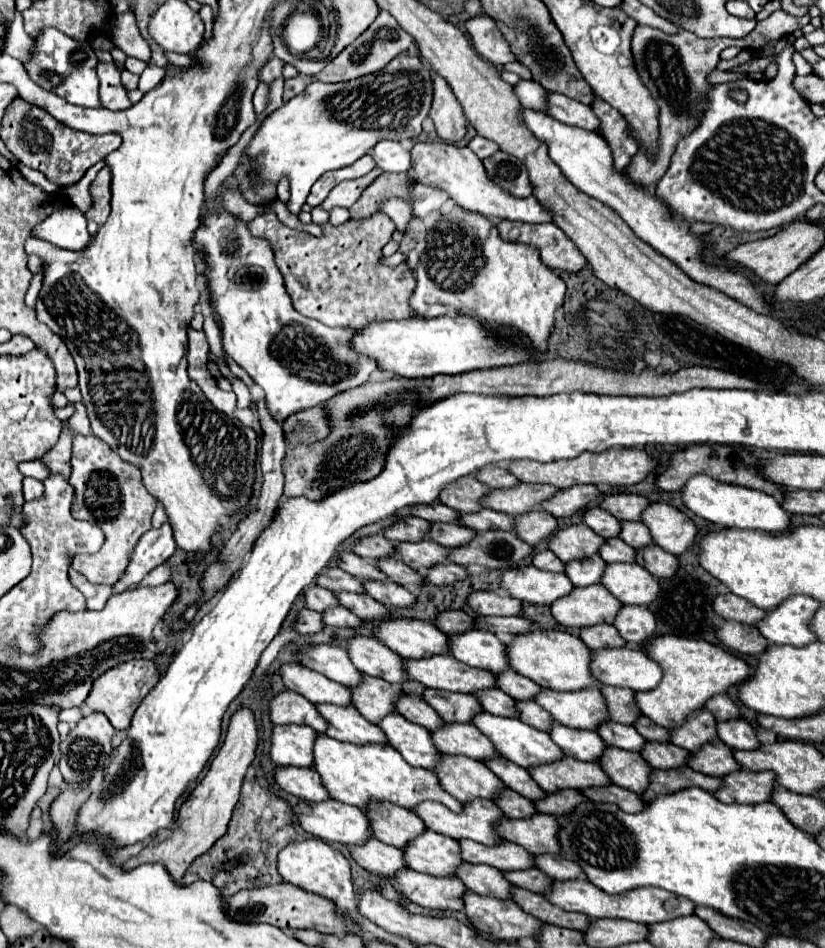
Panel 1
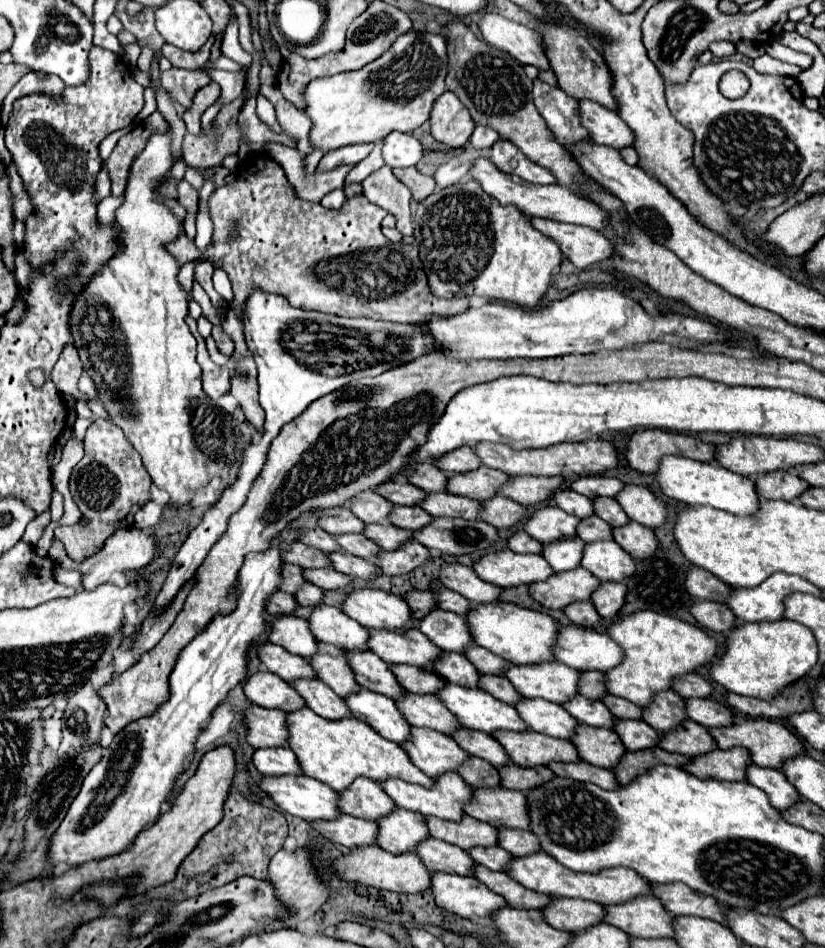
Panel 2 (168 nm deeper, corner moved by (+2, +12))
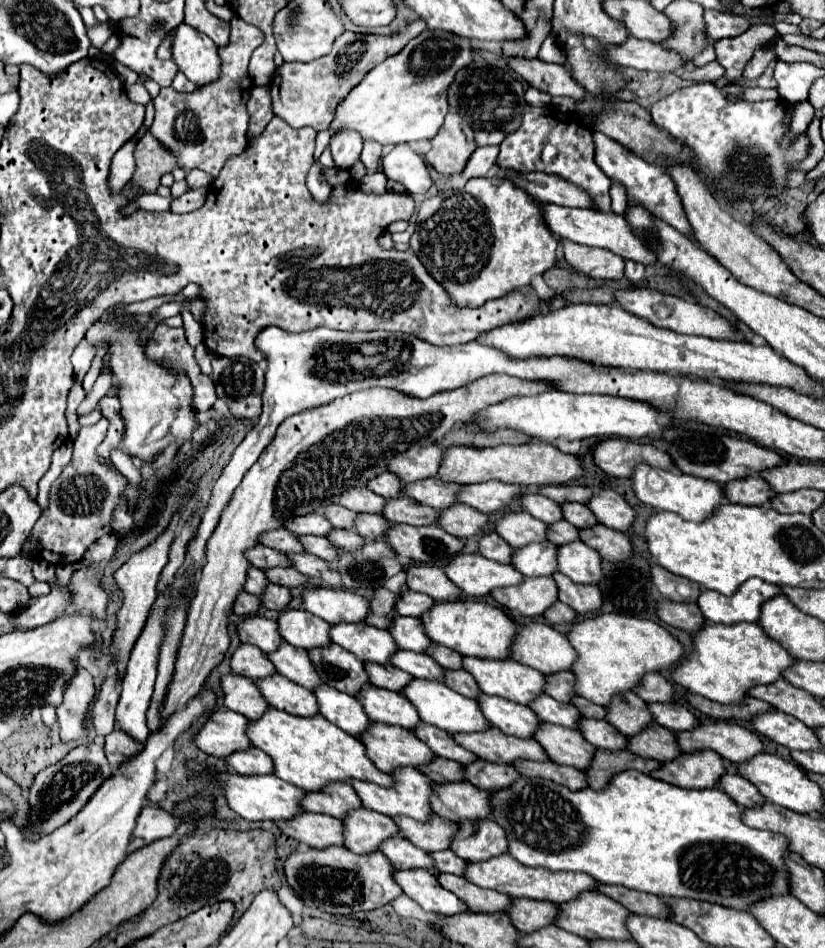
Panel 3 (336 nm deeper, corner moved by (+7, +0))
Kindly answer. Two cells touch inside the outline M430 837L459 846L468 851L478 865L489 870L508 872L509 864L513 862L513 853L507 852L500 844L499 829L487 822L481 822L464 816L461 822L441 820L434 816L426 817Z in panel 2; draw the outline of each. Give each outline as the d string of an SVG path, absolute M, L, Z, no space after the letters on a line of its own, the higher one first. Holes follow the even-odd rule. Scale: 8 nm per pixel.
M468 815L464 816L461 822L441 820L434 816L426 817L426 821L430 837L459 846L462 850L468 851L475 847L492 848L500 844L498 828Z
M475 847L468 850L471 857L478 865L483 865L489 870L508 872L509 864L513 862L513 853L501 847L483 848Z

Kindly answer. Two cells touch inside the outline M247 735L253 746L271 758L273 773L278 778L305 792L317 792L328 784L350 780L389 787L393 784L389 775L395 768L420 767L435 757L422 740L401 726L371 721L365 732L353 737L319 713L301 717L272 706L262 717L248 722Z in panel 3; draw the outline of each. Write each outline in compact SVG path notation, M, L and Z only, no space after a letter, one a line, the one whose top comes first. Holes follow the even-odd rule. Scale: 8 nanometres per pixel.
M269 706L262 717L250 720L247 727L250 742L271 758L273 773L278 778L301 788L305 792L317 792L337 781L362 780L379 786L392 786L393 780L375 768L364 746L357 737L328 722L321 714L296 716Z
M371 721L365 732L357 736L372 765L385 774L398 767L420 767L435 757L430 748L401 726Z

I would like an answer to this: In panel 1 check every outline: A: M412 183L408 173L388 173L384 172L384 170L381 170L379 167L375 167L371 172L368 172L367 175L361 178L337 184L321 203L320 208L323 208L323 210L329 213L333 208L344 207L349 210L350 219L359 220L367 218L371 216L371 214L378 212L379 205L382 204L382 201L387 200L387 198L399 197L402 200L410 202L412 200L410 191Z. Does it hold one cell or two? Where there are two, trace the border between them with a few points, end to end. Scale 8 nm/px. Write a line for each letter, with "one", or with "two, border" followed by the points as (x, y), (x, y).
A: two, border (384, 173), (381, 173), (347, 208)

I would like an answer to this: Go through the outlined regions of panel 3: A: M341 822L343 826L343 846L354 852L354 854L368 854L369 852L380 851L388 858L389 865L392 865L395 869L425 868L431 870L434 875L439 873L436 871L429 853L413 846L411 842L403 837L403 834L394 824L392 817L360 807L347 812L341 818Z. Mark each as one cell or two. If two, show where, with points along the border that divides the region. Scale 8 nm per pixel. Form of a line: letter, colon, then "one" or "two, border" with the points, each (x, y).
A: two, border (399, 833), (386, 837), (377, 846), (378, 850)

